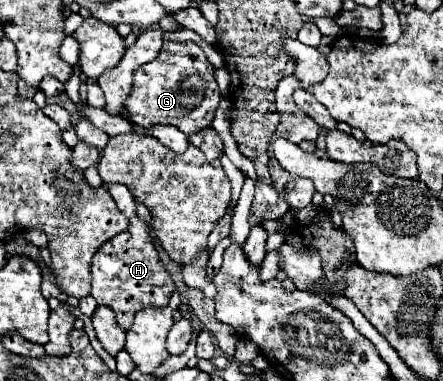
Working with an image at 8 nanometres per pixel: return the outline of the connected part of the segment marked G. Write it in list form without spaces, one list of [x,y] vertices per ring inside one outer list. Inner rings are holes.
[[[163,42],[157,58],[135,70],[133,88],[127,96],[125,108],[131,114],[131,122],[143,128],[171,124],[191,136],[211,124],[219,100],[213,66],[205,58],[203,50],[195,42]]]

